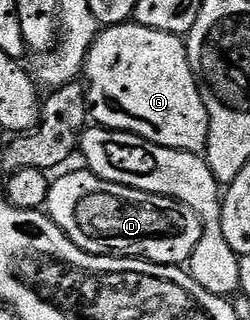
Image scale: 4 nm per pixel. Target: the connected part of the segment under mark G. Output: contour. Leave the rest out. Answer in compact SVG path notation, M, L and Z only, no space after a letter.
M136 21L121 23L118 27L106 27L97 36L97 40L91 45L89 56L85 59L85 70L83 72L84 82L87 84L88 110L91 112L91 119L98 127L107 127L111 131L129 131L132 135L143 137L160 147L167 149L179 149L180 151L204 152L205 146L209 144L209 110L205 107L205 102L201 96L202 88L199 80L194 75L189 64L189 53L187 43L180 35L163 33L155 29L141 27Z

